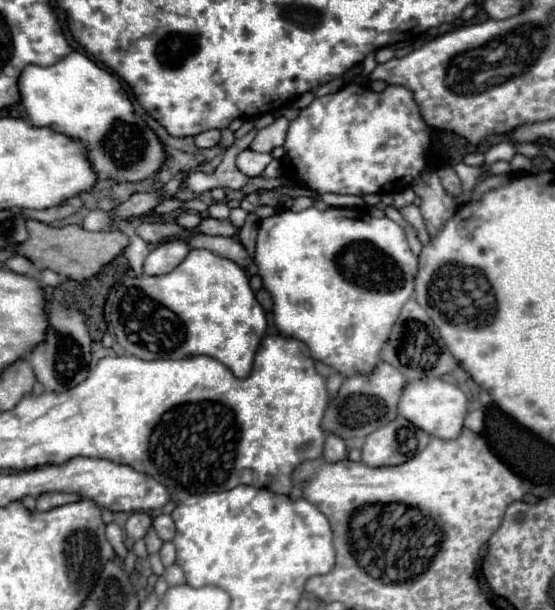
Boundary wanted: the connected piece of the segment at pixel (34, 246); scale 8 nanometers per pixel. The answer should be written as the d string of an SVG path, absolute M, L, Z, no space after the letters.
M27 220L27 230L29 238L19 246L19 254L29 258L39 268L51 268L53 272L75 282L83 282L97 276L105 264L109 264L129 246L129 236L123 234L121 230L89 232L83 226L55 228L37 220Z

